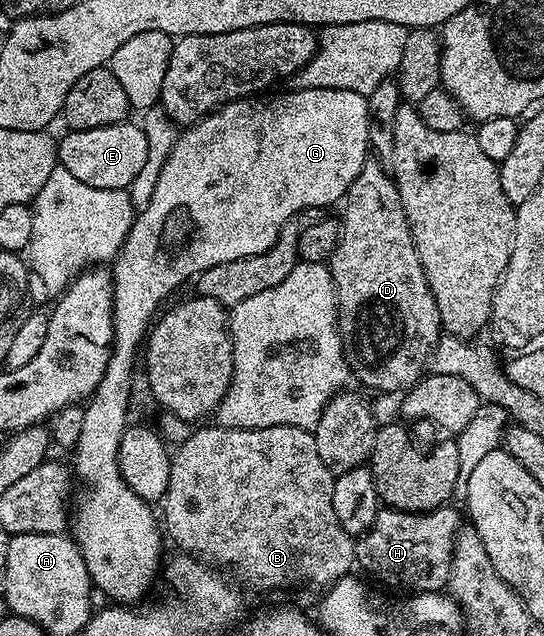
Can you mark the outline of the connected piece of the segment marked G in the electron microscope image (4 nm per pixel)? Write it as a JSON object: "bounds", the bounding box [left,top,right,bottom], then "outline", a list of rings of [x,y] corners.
{"bounds":[70,88,370,606],"outline":[[[296,88],[295,90],[291,91],[292,92],[280,92],[277,94],[277,96],[268,96],[272,94],[257,94],[251,98],[235,100],[234,102],[230,102],[229,104],[224,104],[222,107],[219,108],[219,110],[212,112],[209,116],[203,116],[203,118],[200,119],[200,121],[196,124],[187,125],[187,127],[185,127],[183,131],[181,131],[179,135],[177,135],[176,141],[174,142],[174,146],[170,150],[170,154],[168,155],[168,157],[166,158],[166,162],[162,166],[162,172],[158,174],[158,182],[154,185],[154,194],[150,194],[150,202],[147,204],[146,207],[139,209],[139,211],[135,213],[132,225],[130,226],[130,230],[128,231],[128,237],[125,239],[124,242],[124,247],[120,249],[120,252],[116,256],[115,260],[111,261],[110,271],[112,274],[112,361],[109,362],[106,366],[106,374],[102,374],[102,382],[98,384],[95,392],[92,393],[90,399],[87,401],[86,407],[84,408],[84,425],[82,426],[82,436],[78,438],[78,442],[76,443],[75,449],[71,453],[71,456],[73,456],[72,460],[70,459],[70,464],[71,467],[74,469],[75,479],[77,476],[77,478],[80,479],[81,482],[84,483],[86,487],[88,487],[88,489],[85,490],[84,497],[81,498],[80,505],[78,505],[76,508],[76,516],[74,512],[74,519],[71,521],[70,524],[70,532],[75,539],[77,546],[80,547],[80,553],[84,555],[84,561],[86,562],[86,566],[88,567],[88,573],[90,574],[90,578],[92,579],[95,591],[97,593],[105,592],[105,594],[108,595],[110,599],[112,599],[109,601],[115,602],[117,605],[132,606],[135,605],[137,602],[140,602],[136,600],[142,599],[143,596],[151,590],[152,583],[154,583],[156,580],[156,571],[158,571],[159,568],[161,571],[162,568],[162,560],[160,564],[160,536],[162,540],[162,528],[161,525],[158,523],[157,513],[156,516],[154,513],[152,513],[153,505],[149,503],[149,501],[144,500],[138,494],[134,494],[134,490],[130,490],[130,486],[126,486],[126,482],[124,481],[124,479],[122,478],[122,474],[118,470],[118,446],[122,442],[122,434],[124,433],[125,428],[129,427],[130,424],[130,419],[128,420],[128,408],[131,409],[133,407],[132,382],[134,379],[134,373],[132,373],[132,371],[134,371],[135,368],[138,368],[138,352],[136,356],[136,347],[138,347],[139,344],[141,347],[141,344],[145,341],[146,335],[149,333],[150,330],[150,325],[153,323],[154,317],[157,315],[156,310],[159,308],[160,303],[162,303],[163,300],[166,299],[167,296],[170,295],[171,292],[179,286],[179,284],[186,283],[188,279],[189,283],[189,281],[191,281],[193,278],[199,276],[201,272],[210,270],[210,266],[218,266],[222,262],[234,262],[234,258],[250,258],[254,254],[262,254],[262,250],[270,250],[270,246],[274,246],[274,242],[278,238],[278,234],[282,230],[282,226],[286,226],[286,222],[288,220],[299,217],[301,215],[299,212],[304,212],[307,210],[307,208],[324,208],[327,206],[327,204],[334,203],[335,200],[337,200],[337,202],[343,201],[348,192],[348,187],[351,185],[352,182],[354,182],[356,178],[358,178],[359,171],[362,170],[365,161],[369,159],[370,145],[368,143],[368,102],[365,96],[363,96],[362,94],[354,94],[354,90],[334,90],[333,88]]]}

